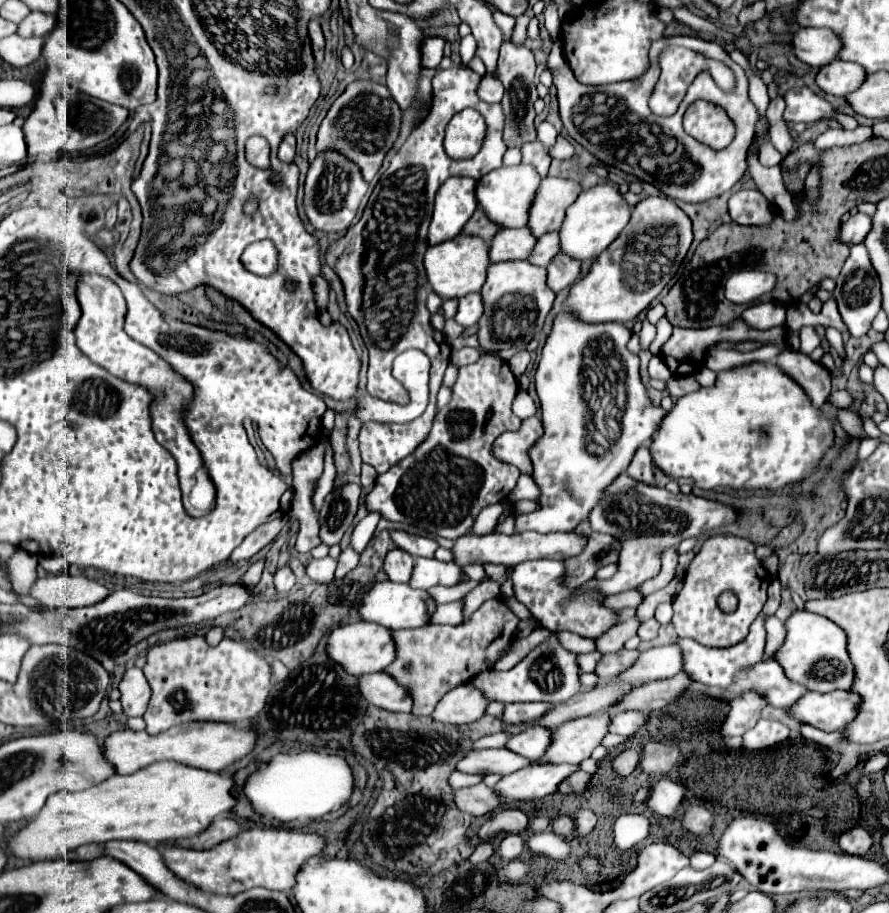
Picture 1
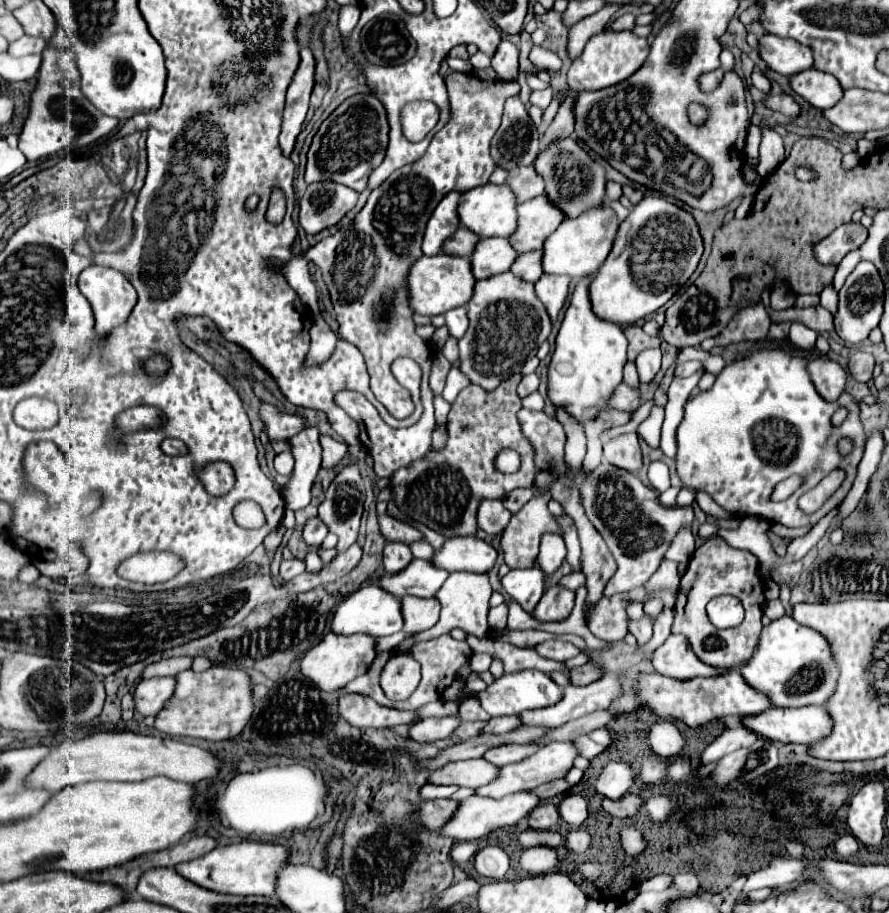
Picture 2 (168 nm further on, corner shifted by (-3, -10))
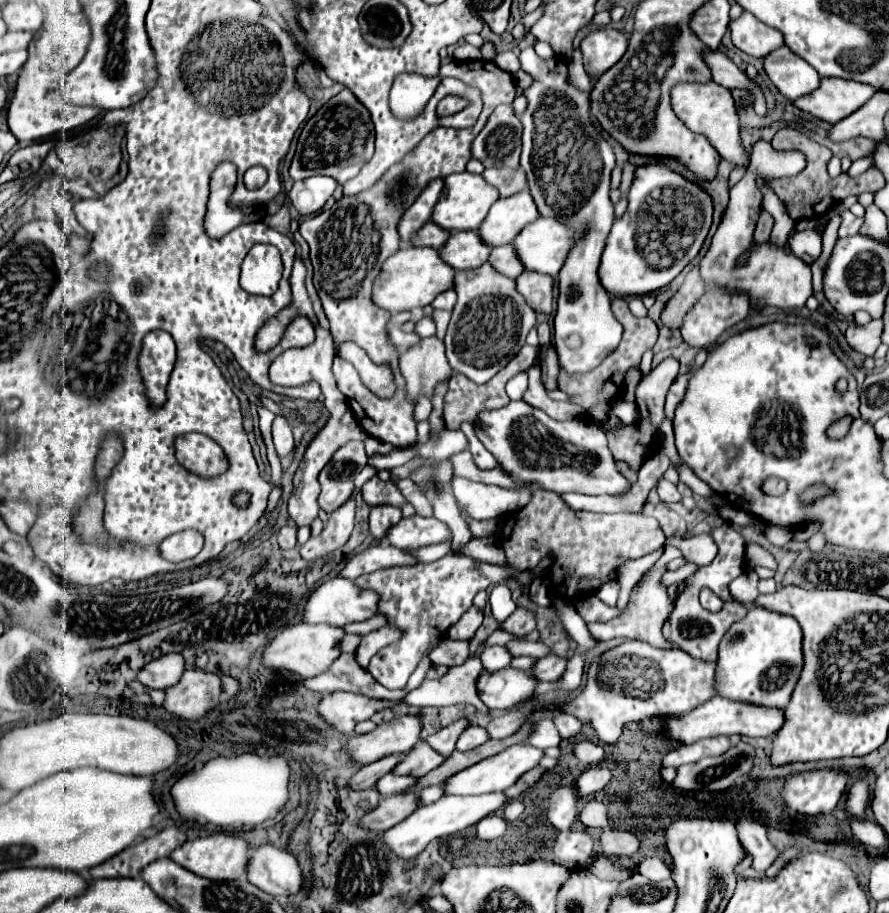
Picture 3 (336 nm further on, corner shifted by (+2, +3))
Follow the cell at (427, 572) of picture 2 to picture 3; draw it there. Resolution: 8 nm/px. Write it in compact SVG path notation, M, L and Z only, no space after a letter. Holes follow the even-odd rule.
M380 543L376 547L368 547L364 551L358 551L356 555L352 555L344 569L340 569L340 577L346 579L356 579L364 573L372 573L378 569L386 569L386 567L394 567L394 565L414 565L416 559L410 557L408 553L404 553L402 549L396 549L388 543Z

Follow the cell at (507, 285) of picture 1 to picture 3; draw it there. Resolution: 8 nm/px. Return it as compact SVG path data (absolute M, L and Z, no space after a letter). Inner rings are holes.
M490 263L480 269L456 271L454 291L458 301L444 337L446 357L456 373L470 377L474 383L486 383L524 347L526 335L536 323L536 311L526 305L516 291L516 283L496 273Z

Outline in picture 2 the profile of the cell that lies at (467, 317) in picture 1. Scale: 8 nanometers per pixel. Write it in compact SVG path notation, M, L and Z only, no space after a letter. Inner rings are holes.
M459 306L459 308L453 308L445 314L447 318L447 328L449 328L449 334L457 340L461 340L461 334L465 334L467 326L469 326L469 320L467 320L467 314L465 314L465 306Z

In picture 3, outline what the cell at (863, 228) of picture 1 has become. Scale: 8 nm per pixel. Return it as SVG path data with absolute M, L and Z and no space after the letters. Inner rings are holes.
M804 229L804 231L796 231L788 237L786 241L788 249L800 257L804 263L814 263L820 255L820 249L822 249L822 237L818 235L818 231L814 229Z

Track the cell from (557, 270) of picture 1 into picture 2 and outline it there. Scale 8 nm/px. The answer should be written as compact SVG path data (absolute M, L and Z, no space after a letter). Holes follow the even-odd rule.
M543 274L535 282L537 296L545 304L551 320L555 320L559 310L563 308L565 298L569 294L569 284L571 284L571 278L569 276L559 276L559 274Z

